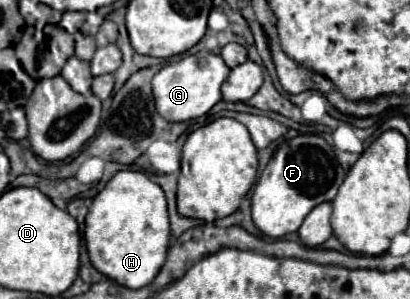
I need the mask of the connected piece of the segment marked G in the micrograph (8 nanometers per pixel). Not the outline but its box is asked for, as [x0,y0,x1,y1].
[152,52,230,122]

